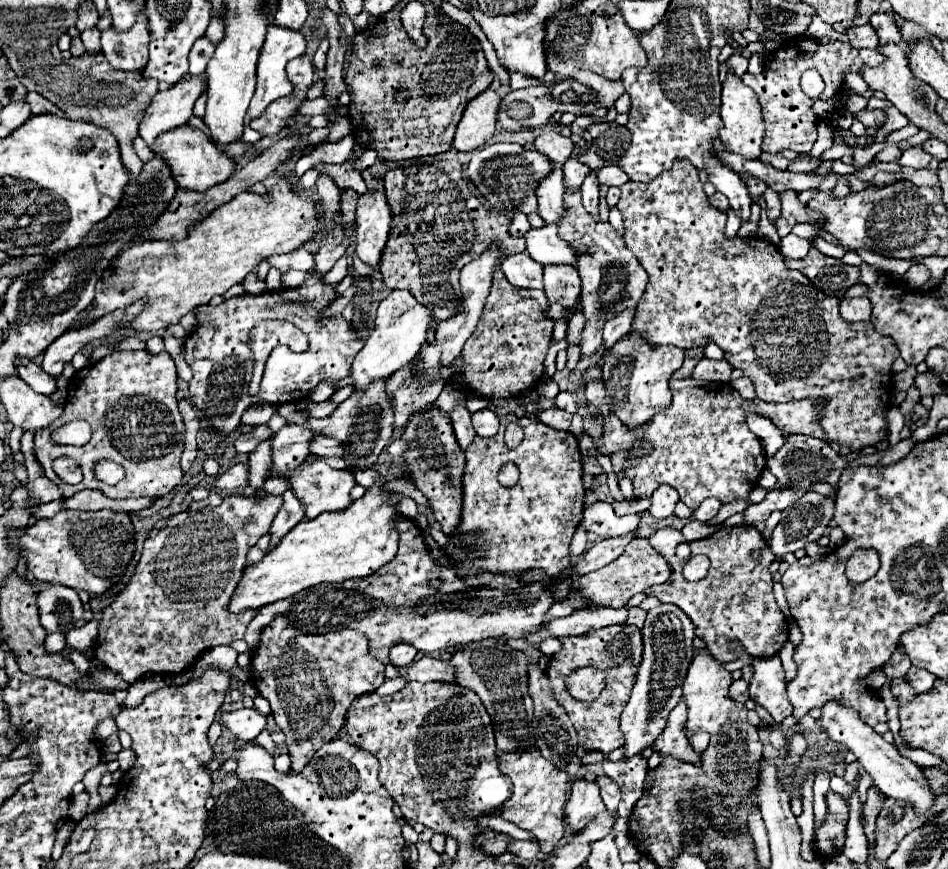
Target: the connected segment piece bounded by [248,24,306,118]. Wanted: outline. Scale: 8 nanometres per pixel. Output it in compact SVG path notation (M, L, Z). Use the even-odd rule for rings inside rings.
M270 24L268 26L268 34L266 34L266 40L264 40L264 46L260 50L260 58L258 58L258 86L256 86L256 92L254 92L254 98L250 102L250 108L248 108L248 114L252 118L258 118L266 106L278 98L284 98L284 96L290 96L292 94L292 84L290 80L286 78L286 64L292 60L292 58L298 58L306 52L306 38L300 30L290 30L290 28L280 28L280 26L274 26Z

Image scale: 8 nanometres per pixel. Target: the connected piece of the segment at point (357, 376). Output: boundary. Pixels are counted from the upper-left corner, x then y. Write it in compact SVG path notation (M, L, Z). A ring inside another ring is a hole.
M394 290L390 292L376 310L376 320L370 332L368 342L358 352L354 364L352 364L352 378L354 378L354 390L366 390L372 380L384 378L406 366L414 360L422 344L426 342L426 332L434 324L432 312L416 302L416 298L408 290Z

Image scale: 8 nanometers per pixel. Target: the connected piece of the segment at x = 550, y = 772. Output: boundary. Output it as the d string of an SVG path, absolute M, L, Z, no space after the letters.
M496 748L500 772L504 776L510 776L514 784L512 796L502 804L500 816L512 824L516 824L522 830L528 830L532 840L538 842L542 852L552 852L560 838L566 832L564 824L564 804L566 804L566 792L568 792L568 774L548 760L540 756L538 750L516 750L516 752L500 752Z

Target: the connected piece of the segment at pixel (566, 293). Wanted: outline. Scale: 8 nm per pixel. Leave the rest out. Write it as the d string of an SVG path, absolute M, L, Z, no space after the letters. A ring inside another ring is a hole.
M570 264L544 266L544 294L548 298L546 318L568 322L580 310L580 274Z

